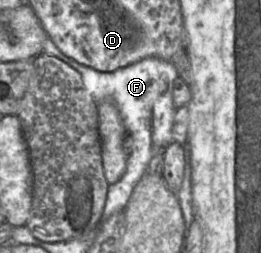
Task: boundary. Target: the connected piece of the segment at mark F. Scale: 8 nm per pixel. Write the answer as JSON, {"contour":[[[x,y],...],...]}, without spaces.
{"contour":[[[49,37],[43,46],[43,53],[57,57],[75,69],[81,75],[86,90],[97,104],[112,100],[120,112],[127,134],[132,136],[132,151],[127,157],[126,171],[118,182],[108,187],[101,219],[101,222],[105,221],[114,213],[125,211],[130,195],[140,179],[147,173],[151,159],[175,142],[172,138],[172,126],[176,108],[173,103],[172,90],[178,72],[171,61],[156,57],[142,59],[113,72],[100,72],[64,55]]]}

